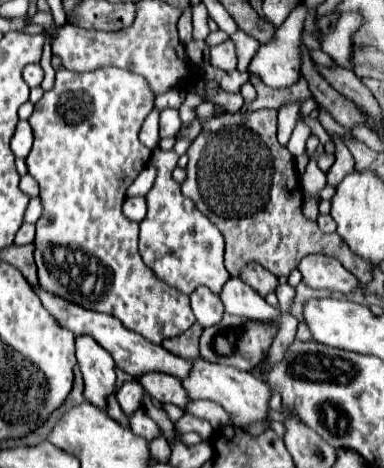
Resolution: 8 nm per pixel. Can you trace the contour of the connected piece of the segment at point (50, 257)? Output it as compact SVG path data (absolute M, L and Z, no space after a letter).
M61 68L57 72L55 88L43 94L29 118L35 142L25 162L29 174L39 184L39 198L43 204L43 214L37 220L37 234L33 240L41 286L49 294L87 310L111 314L127 330L139 332L149 342L161 344L163 338L173 338L191 328L195 316L189 306L189 296L155 278L153 270L143 264L137 250L139 224L123 216L121 210L127 188L151 158L151 150L139 142L137 134L147 114L153 110L153 100L155 94L147 82L127 70L99 68L89 74L73 74Z

